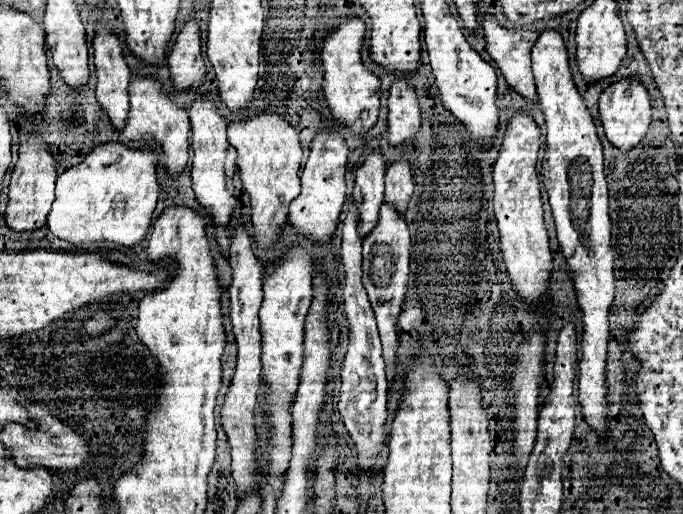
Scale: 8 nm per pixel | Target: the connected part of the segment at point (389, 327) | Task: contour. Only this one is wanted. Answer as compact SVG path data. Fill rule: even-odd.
M388 202L380 206L380 218L376 228L370 232L370 236L364 238L364 288L368 292L372 310L376 314L382 348L384 348L384 360L386 360L386 378L388 382L394 378L394 354L396 354L396 342L398 342L398 328L396 320L406 296L406 284L410 274L410 232L400 212L394 212Z

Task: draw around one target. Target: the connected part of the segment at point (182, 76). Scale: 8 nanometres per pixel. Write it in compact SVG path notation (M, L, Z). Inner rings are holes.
M194 18L184 20L168 56L174 86L178 90L198 88L204 80L204 60L200 52L200 28Z

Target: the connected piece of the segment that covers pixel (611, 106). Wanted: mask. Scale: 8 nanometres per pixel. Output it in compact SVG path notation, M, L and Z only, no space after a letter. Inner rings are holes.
M626 76L626 78L606 86L606 90L600 94L598 106L600 106L600 120L602 120L602 126L604 126L606 138L616 148L626 152L626 148L632 148L634 144L638 144L642 140L642 136L648 130L652 112L650 112L648 90L636 76Z

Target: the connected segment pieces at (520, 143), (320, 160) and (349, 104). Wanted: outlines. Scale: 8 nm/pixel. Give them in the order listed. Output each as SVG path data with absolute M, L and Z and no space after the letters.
M518 110L510 118L498 160L494 164L494 214L500 230L500 250L514 284L514 290L524 302L538 302L546 292L546 282L552 270L552 254L544 226L544 210L540 202L540 186L536 174L536 158L540 148L540 128L524 112Z
M322 128L316 132L312 144L310 144L310 156L302 172L302 192L298 198L290 204L288 220L296 226L302 234L316 242L326 242L332 238L338 216L342 212L342 204L346 200L346 184L344 184L344 172L346 172L346 160L348 160L348 146L344 136L334 128Z
M344 16L342 22L332 28L324 38L322 64L324 64L324 82L322 90L326 102L332 110L332 116L342 124L350 126L354 132L364 134L378 120L380 110L380 78L366 70L362 62L362 44L366 36L366 24L358 16Z

